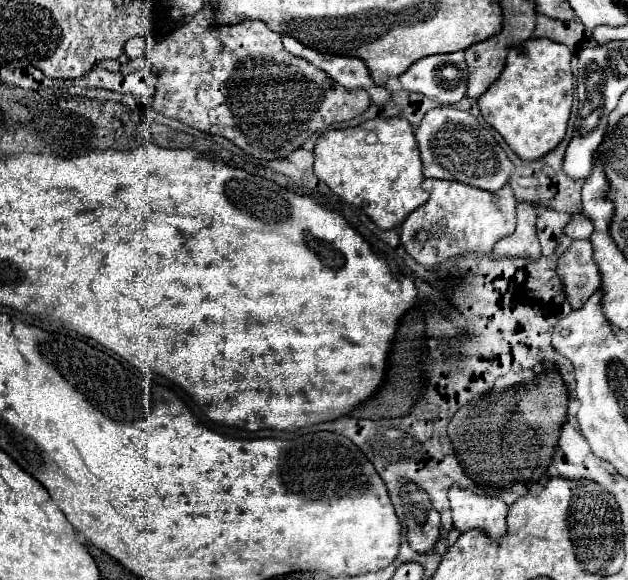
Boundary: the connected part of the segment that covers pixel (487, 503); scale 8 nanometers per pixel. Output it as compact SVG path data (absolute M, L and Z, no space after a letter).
M457 485L449 489L453 527L457 531L479 529L489 539L501 539L507 533L507 505L499 497L479 497Z

